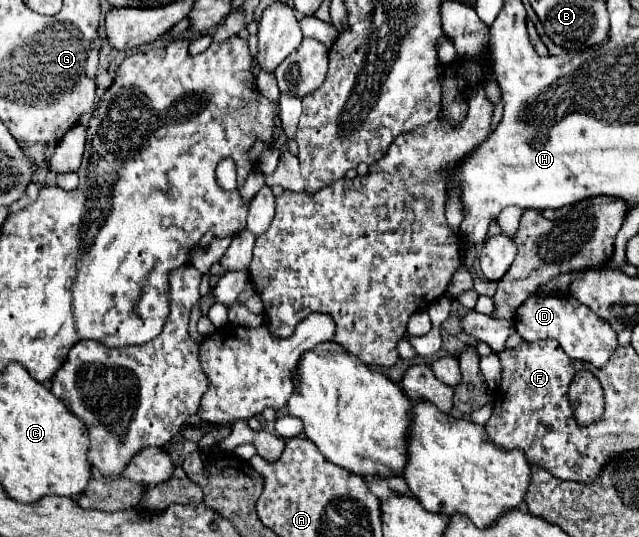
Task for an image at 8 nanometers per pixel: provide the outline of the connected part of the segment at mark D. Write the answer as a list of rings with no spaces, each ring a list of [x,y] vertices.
[[[534,294],[534,296],[530,296],[516,310],[514,324],[516,324],[516,332],[526,342],[538,342],[538,340],[546,340],[546,338],[558,340],[570,358],[592,362],[596,368],[602,368],[618,346],[616,332],[610,328],[610,324],[600,320],[590,308],[586,308],[584,304],[580,304],[578,300],[574,300],[568,294],[558,294],[558,296]]]

